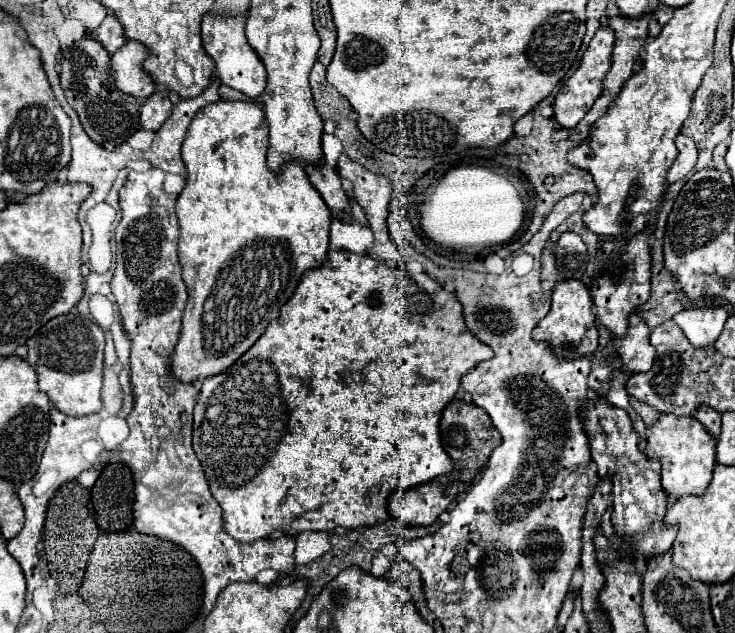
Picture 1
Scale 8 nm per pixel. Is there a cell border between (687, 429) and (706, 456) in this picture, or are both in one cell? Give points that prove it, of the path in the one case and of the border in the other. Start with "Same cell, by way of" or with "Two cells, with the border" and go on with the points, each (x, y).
Same cell, by way of (688, 442)

